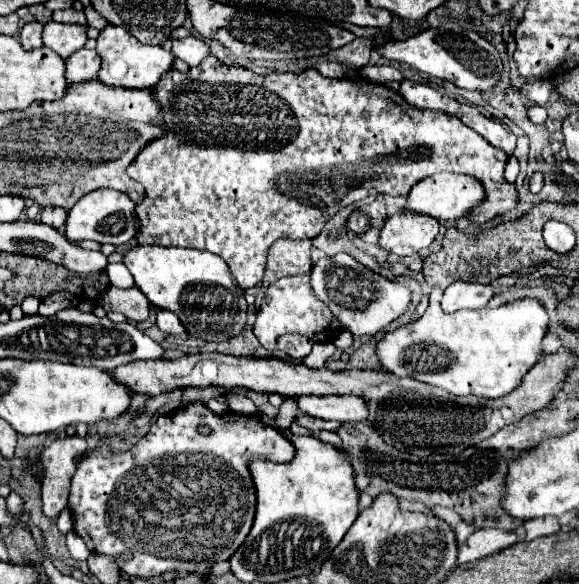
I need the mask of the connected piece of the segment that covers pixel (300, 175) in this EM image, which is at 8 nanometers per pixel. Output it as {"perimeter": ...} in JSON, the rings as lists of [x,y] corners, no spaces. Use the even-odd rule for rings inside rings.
{"perimeter":[[[209,54],[199,66],[193,66],[187,72],[179,72],[179,70],[171,68],[169,72],[165,72],[165,76],[161,76],[161,80],[151,88],[151,92],[153,92],[153,98],[161,106],[167,132],[163,138],[151,140],[127,168],[127,174],[135,182],[141,182],[147,190],[147,198],[141,204],[137,204],[137,208],[135,208],[137,218],[139,218],[139,230],[137,230],[135,240],[137,240],[137,244],[179,246],[179,248],[195,248],[195,250],[213,252],[227,262],[227,266],[233,272],[241,290],[253,288],[263,280],[265,264],[267,264],[267,250],[275,240],[279,240],[279,238],[291,238],[291,240],[315,238],[323,230],[323,226],[331,218],[331,214],[337,214],[343,206],[349,206],[361,198],[367,198],[369,194],[407,196],[411,186],[415,186],[419,180],[423,180],[435,172],[459,172],[459,174],[469,174],[469,176],[481,180],[481,184],[485,186],[485,202],[481,202],[479,206],[475,206],[467,212],[467,220],[473,226],[481,226],[481,224],[493,220],[495,216],[501,216],[517,206],[517,190],[513,184],[507,184],[505,176],[503,176],[503,168],[507,162],[505,152],[501,152],[499,148],[493,148],[483,136],[479,136],[475,130],[465,126],[461,120],[455,120],[449,114],[441,114],[441,112],[433,112],[433,110],[419,110],[419,108],[407,104],[399,92],[395,92],[383,84],[373,84],[361,76],[339,78],[339,80],[323,78],[315,68],[309,68],[301,74],[285,72],[285,74],[261,76],[243,66],[225,66],[213,54]]]}

